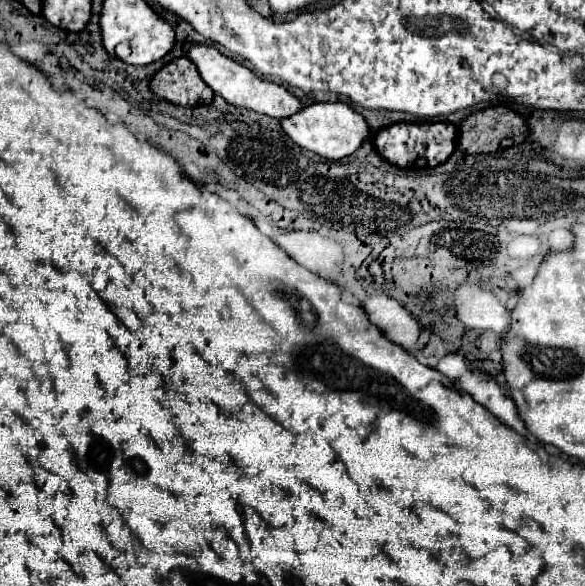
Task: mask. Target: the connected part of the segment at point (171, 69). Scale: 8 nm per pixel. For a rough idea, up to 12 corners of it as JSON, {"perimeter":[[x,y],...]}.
{"perimeter":[[181,56],[149,82],[175,106],[209,104],[213,90]]}

